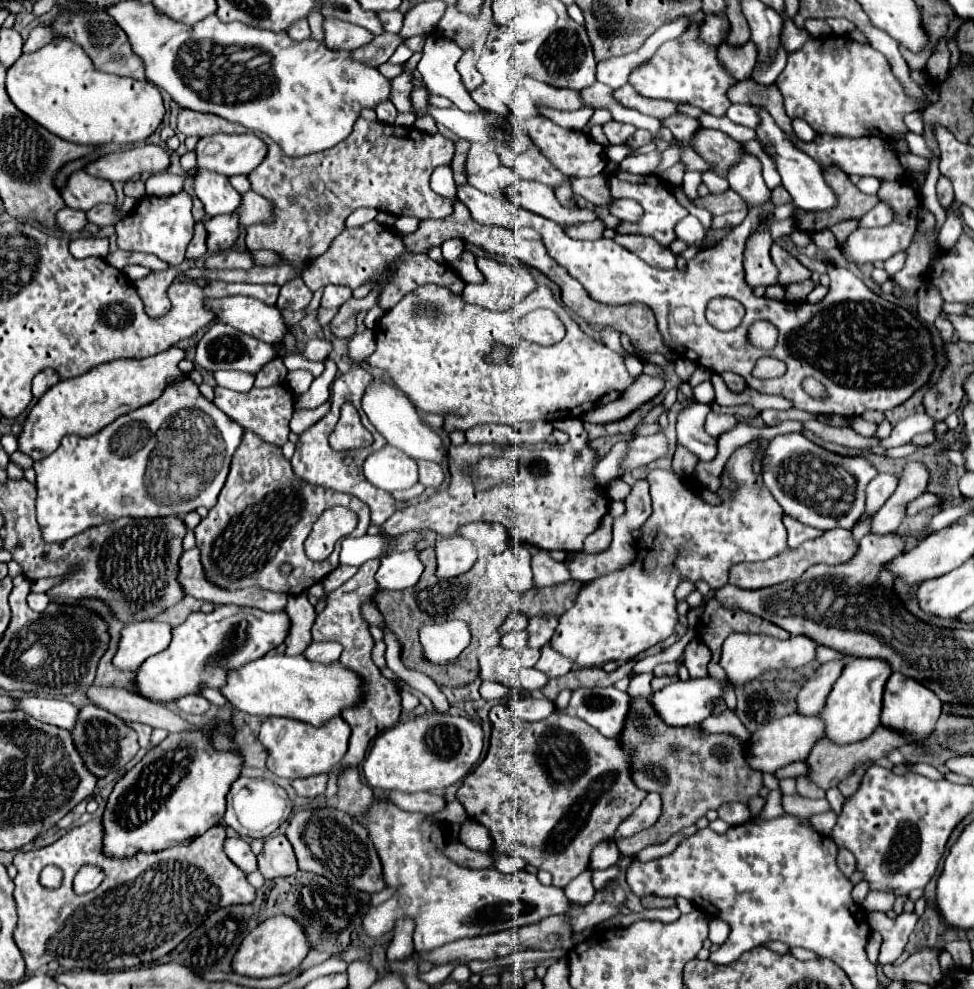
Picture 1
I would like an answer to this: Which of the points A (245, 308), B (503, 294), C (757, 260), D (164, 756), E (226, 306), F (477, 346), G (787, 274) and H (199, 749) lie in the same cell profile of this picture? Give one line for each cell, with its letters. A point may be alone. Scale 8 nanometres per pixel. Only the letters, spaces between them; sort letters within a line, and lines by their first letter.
A E
B
C
D H
F
G

